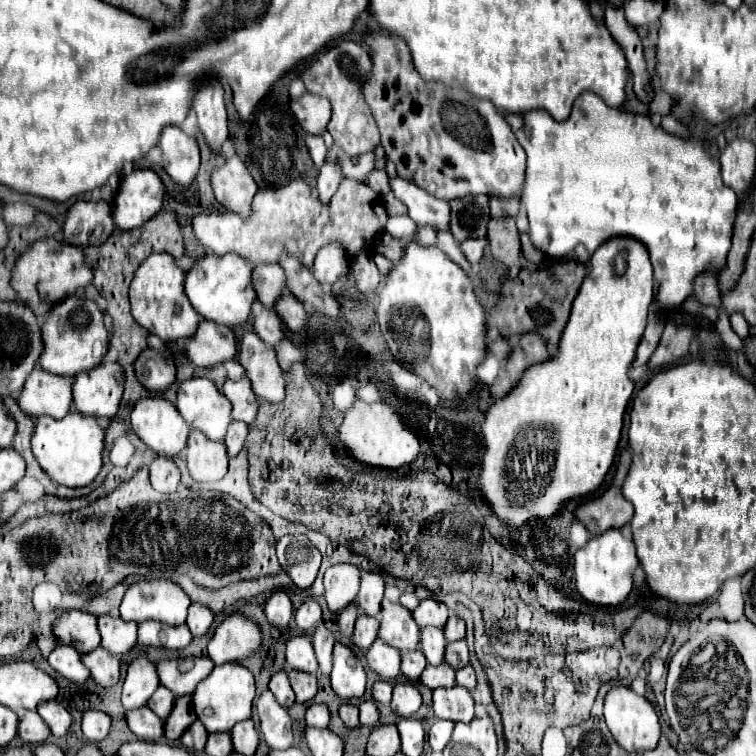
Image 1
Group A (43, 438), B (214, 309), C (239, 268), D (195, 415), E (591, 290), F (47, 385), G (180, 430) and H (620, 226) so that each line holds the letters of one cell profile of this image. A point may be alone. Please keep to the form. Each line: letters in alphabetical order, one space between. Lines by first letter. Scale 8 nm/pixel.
A
B C
D
E
F
G
H

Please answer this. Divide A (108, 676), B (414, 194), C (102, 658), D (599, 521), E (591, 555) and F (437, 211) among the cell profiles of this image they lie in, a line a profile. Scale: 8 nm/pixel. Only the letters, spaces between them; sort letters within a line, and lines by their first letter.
A C
B F
D
E

